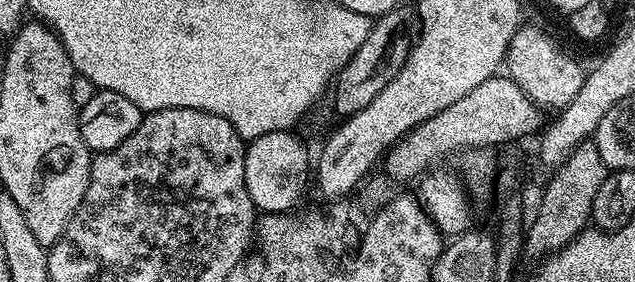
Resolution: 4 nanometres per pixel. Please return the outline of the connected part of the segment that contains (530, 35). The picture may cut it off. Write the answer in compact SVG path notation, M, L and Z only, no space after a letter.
M528 24L522 25L515 32L503 66L514 84L523 88L526 96L546 111L564 110L567 104L575 100L575 96L579 96L579 88L583 88L585 83L586 71L581 70L580 64L571 55L564 54L539 27Z

